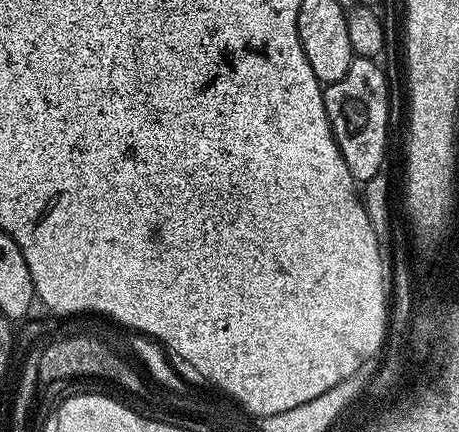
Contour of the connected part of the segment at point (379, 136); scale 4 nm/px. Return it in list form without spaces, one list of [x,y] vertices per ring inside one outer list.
[[[355,57],[352,65],[348,65],[348,73],[344,73],[340,81],[325,84],[322,92],[324,109],[328,113],[334,140],[344,157],[344,165],[348,165],[348,173],[352,173],[354,180],[362,185],[383,170],[386,142],[392,138],[389,127],[391,83],[387,79],[383,64],[381,67],[378,62],[377,58]]]

